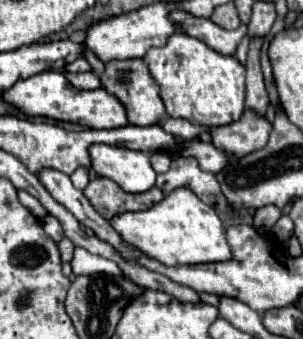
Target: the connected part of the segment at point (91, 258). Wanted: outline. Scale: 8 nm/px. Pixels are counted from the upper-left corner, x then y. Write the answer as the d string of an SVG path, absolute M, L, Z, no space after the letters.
M75 248L75 256L71 260L71 266L77 276L79 274L97 274L97 272L107 272L111 276L123 276L121 268L113 260L103 258L103 256L95 256L95 254L87 252L85 248Z

